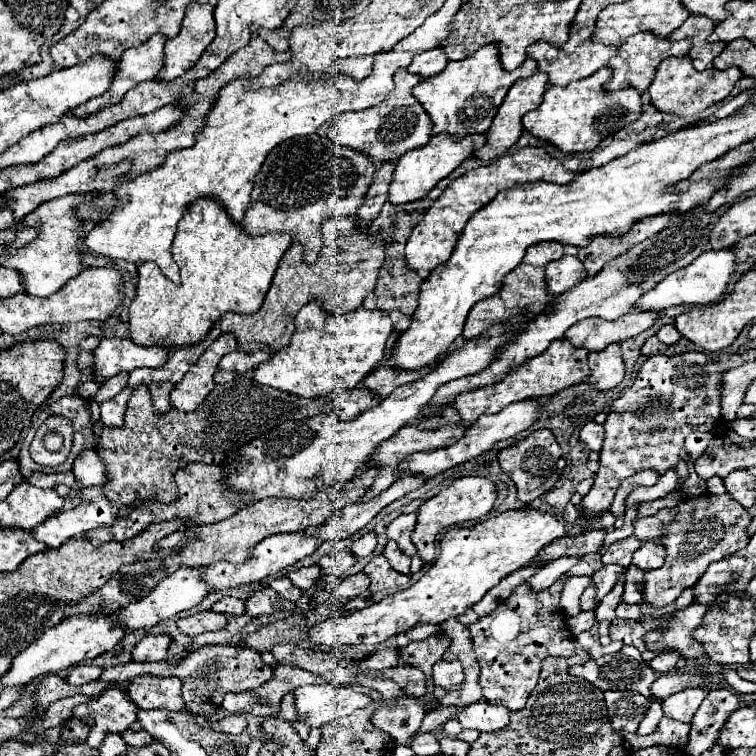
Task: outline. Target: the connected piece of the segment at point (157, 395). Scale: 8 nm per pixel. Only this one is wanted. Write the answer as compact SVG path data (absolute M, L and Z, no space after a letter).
M149 384L149 392L153 398L153 406L157 412L169 412L171 402L169 402L169 392L175 388L175 384Z

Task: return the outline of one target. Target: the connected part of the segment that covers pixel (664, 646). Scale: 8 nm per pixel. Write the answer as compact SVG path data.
M689 604L683 610L675 610L671 618L663 618L659 626L645 632L643 642L649 652L663 652L663 650L677 650L683 658L701 658L705 656L703 644L695 642L693 632L703 622L711 606L703 604Z

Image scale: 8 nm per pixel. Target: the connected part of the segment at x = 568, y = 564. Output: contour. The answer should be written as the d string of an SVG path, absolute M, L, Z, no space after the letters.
M561 556L559 560L553 560L551 564L545 564L545 566L543 566L543 568L529 580L531 588L533 588L533 590L543 590L543 588L551 586L561 574L569 572L577 562L579 562L577 556L571 556L571 558Z

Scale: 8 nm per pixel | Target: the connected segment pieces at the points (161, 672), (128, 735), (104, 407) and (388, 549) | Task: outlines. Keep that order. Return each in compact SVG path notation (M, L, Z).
M201 646L195 648L183 658L179 664L169 666L167 662L129 662L119 668L105 668L101 680L107 684L119 684L125 680L133 680L135 676L153 674L153 676L177 676L183 680L183 700L187 712L209 716L215 714L221 706L221 700L229 692L247 692L263 686L267 680L271 680L273 668L267 666L259 652L247 648L247 646Z
M125 730L121 736L123 736L123 740L125 740L129 746L147 746L147 744L153 742L153 736L151 736L147 730L139 730L139 732Z
M123 388L115 398L101 404L101 422L105 426L123 426L123 412L127 408L127 400L131 398L131 388Z
M393 540L387 542L387 546L385 546L385 550L383 550L383 556L389 560L389 564L391 564L393 570L397 570L397 572L401 572L401 574L409 574L411 558L409 558L407 554L403 554Z

